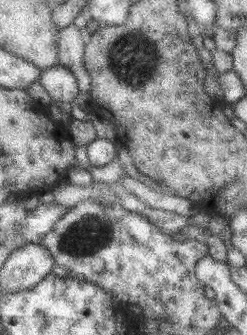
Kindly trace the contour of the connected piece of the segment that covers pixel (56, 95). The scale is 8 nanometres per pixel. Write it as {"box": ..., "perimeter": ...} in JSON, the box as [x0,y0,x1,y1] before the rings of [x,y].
{"box":[40,65,79,105],"perimeter":[[[61,65],[45,70],[40,82],[54,102],[70,102],[73,105],[79,103],[79,80],[71,68]]]}

